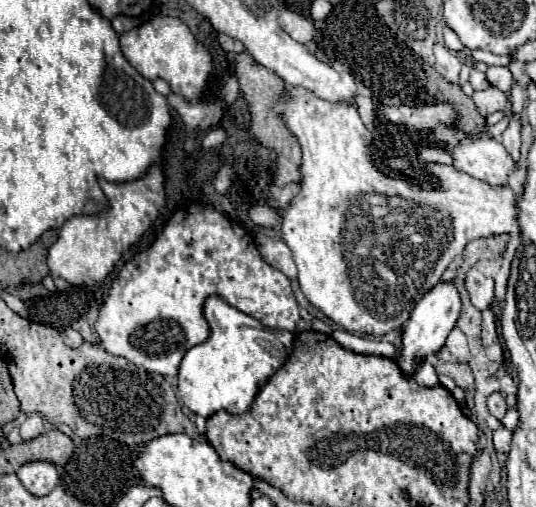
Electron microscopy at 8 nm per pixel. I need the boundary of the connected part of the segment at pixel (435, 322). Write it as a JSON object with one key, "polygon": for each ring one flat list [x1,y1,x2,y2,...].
{"polygon":[[441,281,437,283,411,311,409,317,409,325,403,329,403,337,401,337,401,345,397,349,397,357,393,357,393,361,397,363,397,367,401,369,401,373,405,377,411,377,417,371,417,365,421,365,421,361,425,361,427,355,439,353,439,349,445,345,447,335,451,333,451,329,455,327,455,321,459,319,459,311,461,311,461,301,459,301,459,293,453,287,453,283,449,281]]}

